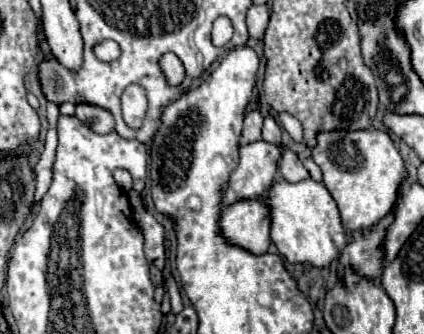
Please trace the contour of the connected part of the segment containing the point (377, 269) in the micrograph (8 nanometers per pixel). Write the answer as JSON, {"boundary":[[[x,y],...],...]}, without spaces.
{"boundary":[[[393,212],[383,218],[377,226],[373,226],[367,234],[363,232],[353,232],[351,242],[341,254],[339,260],[339,276],[343,276],[343,270],[351,266],[355,272],[367,276],[367,278],[377,278],[383,272],[383,250],[381,242],[385,236],[387,226],[393,222]]]}

